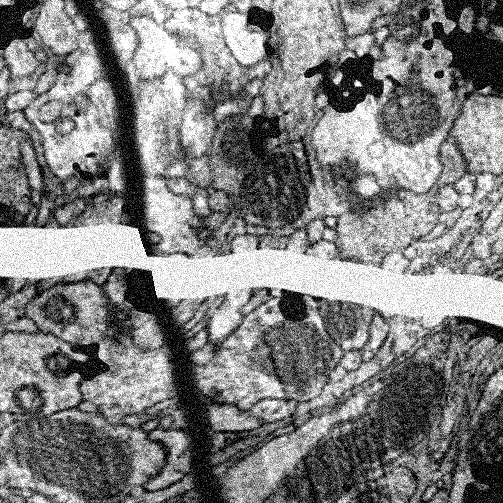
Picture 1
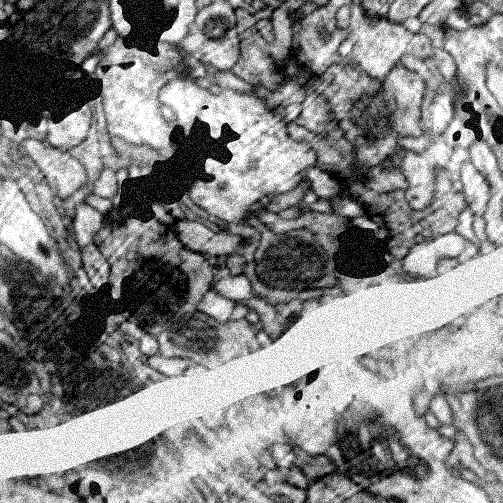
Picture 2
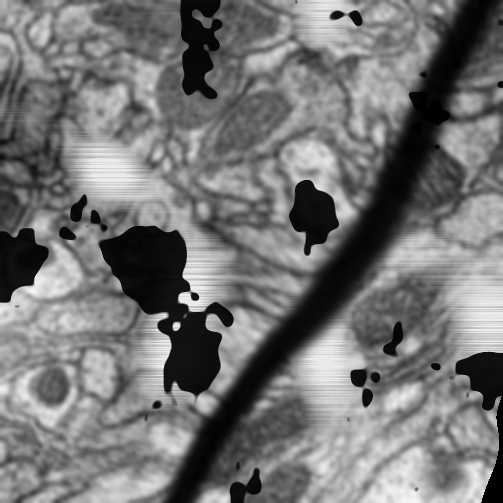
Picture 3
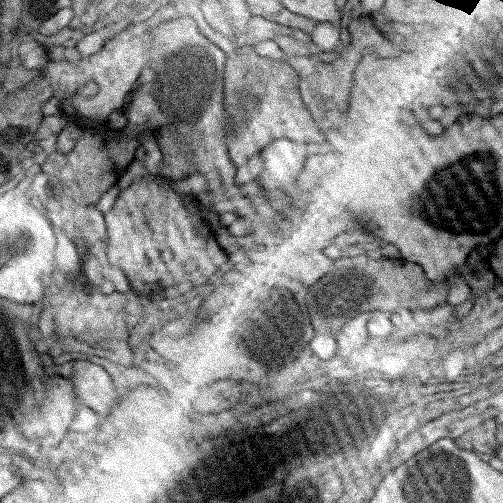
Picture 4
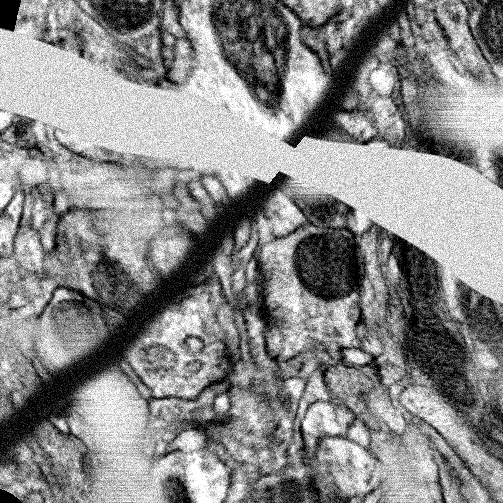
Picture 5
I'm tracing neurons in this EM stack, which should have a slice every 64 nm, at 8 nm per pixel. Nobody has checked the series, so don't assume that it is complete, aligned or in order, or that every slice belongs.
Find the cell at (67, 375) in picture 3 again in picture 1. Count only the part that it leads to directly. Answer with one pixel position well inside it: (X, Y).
(182, 451)

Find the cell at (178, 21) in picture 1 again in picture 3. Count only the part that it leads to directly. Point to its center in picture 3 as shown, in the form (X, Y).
(267, 113)

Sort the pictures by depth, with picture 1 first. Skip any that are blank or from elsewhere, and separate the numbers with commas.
1, 2, 4, 5, 3

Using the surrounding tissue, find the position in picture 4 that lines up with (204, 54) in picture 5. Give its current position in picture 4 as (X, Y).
(432, 149)

